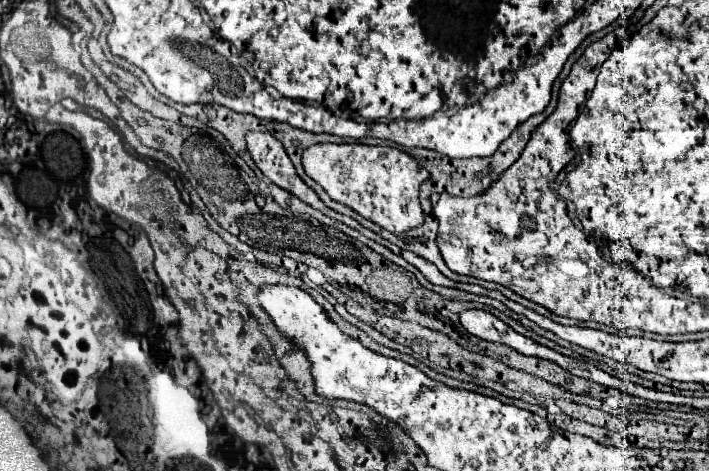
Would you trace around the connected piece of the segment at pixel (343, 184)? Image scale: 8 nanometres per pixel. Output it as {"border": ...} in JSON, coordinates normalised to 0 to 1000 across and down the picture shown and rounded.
{"border":[[[443,306],[429,318],[426,352],[468,425],[496,442],[542,488],[578,488],[578,480],[598,471],[590,399],[606,378],[606,365],[575,323],[519,306]]]}

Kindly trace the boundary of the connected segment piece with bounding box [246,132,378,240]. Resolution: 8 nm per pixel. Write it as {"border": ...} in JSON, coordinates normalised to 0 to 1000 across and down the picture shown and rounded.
{"border":[[[350,280],[347,285],[347,314],[350,314],[350,323],[353,323],[353,331],[355,331],[355,340],[358,340],[358,348],[361,348],[361,357],[384,386],[384,391],[389,391],[389,395],[395,395],[398,403],[406,403],[409,412],[415,412],[415,416],[420,416],[426,429],[432,429],[432,433],[437,433],[443,446],[449,446],[449,450],[454,450],[454,454],[460,454],[463,463],[468,463],[468,467],[474,467],[474,471],[482,471],[482,476],[488,476],[488,480],[494,480],[494,484],[499,484],[499,488],[505,488],[508,497],[513,497],[516,505],[533,505],[533,497],[528,497],[528,493],[522,493],[522,488],[516,488],[513,480],[508,480],[502,467],[496,467],[496,463],[491,463],[491,459],[482,459],[482,454],[477,454],[477,450],[468,450],[465,442],[460,442],[457,433],[454,433],[454,425],[443,412],[443,403],[440,399],[434,399],[429,386],[426,386],[426,378],[417,369],[417,361],[415,361],[415,352],[412,352],[412,344],[409,344],[409,335],[406,335],[406,327],[401,323],[401,310],[384,289],[384,285],[378,285],[378,280]]]}

